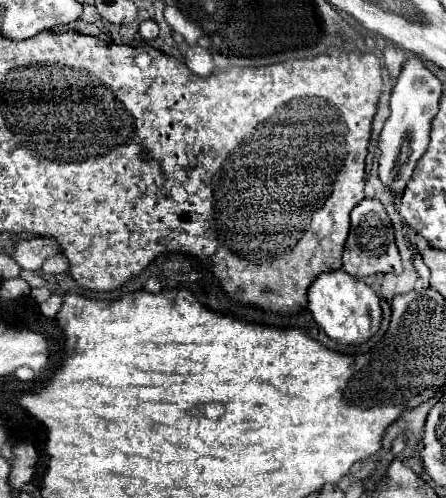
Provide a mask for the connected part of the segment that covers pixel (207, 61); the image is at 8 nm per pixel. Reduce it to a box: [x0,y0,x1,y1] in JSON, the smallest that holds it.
[186,46,214,76]

